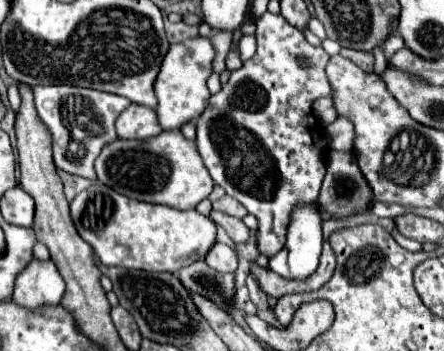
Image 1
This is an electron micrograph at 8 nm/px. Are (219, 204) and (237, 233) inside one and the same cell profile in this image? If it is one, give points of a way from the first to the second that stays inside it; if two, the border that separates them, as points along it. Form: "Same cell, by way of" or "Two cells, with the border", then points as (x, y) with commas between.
Two cells, with the border (213, 210), (221, 211), (227, 213), (228, 215), (233, 215), (234, 217), (237, 217), (238, 219), (242, 220)

